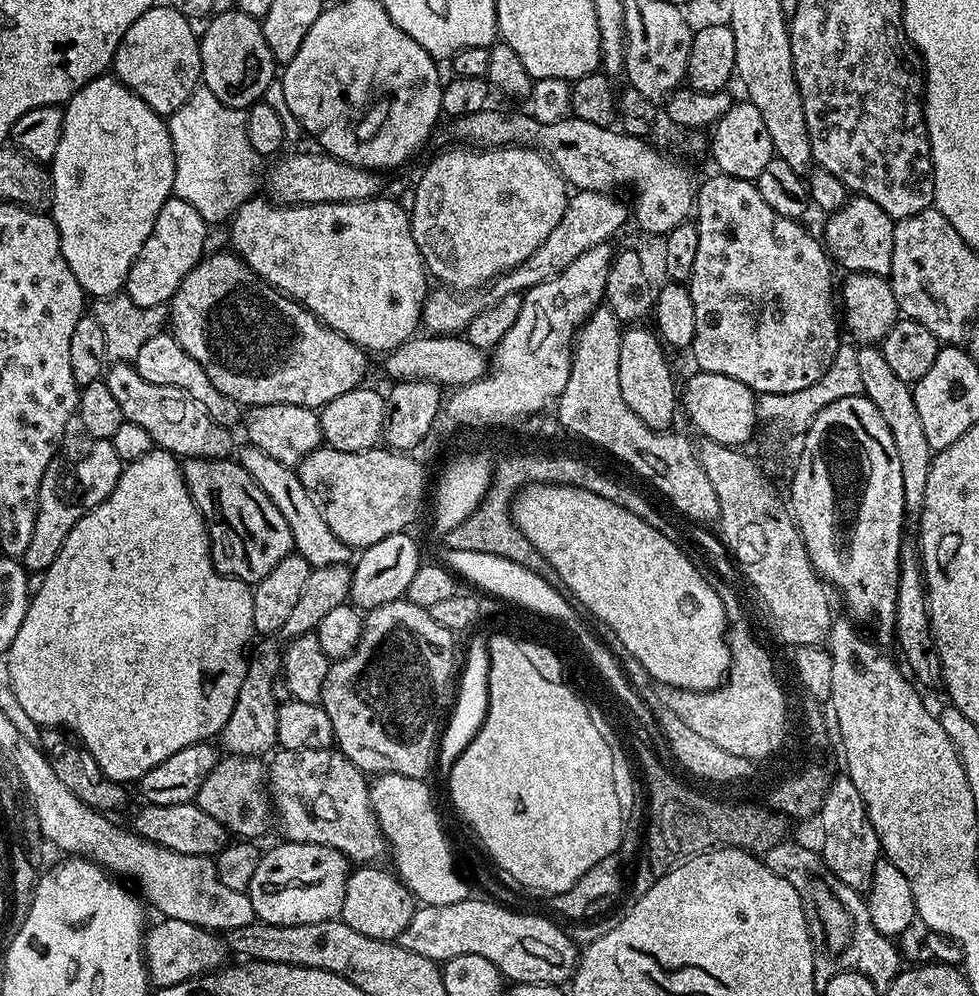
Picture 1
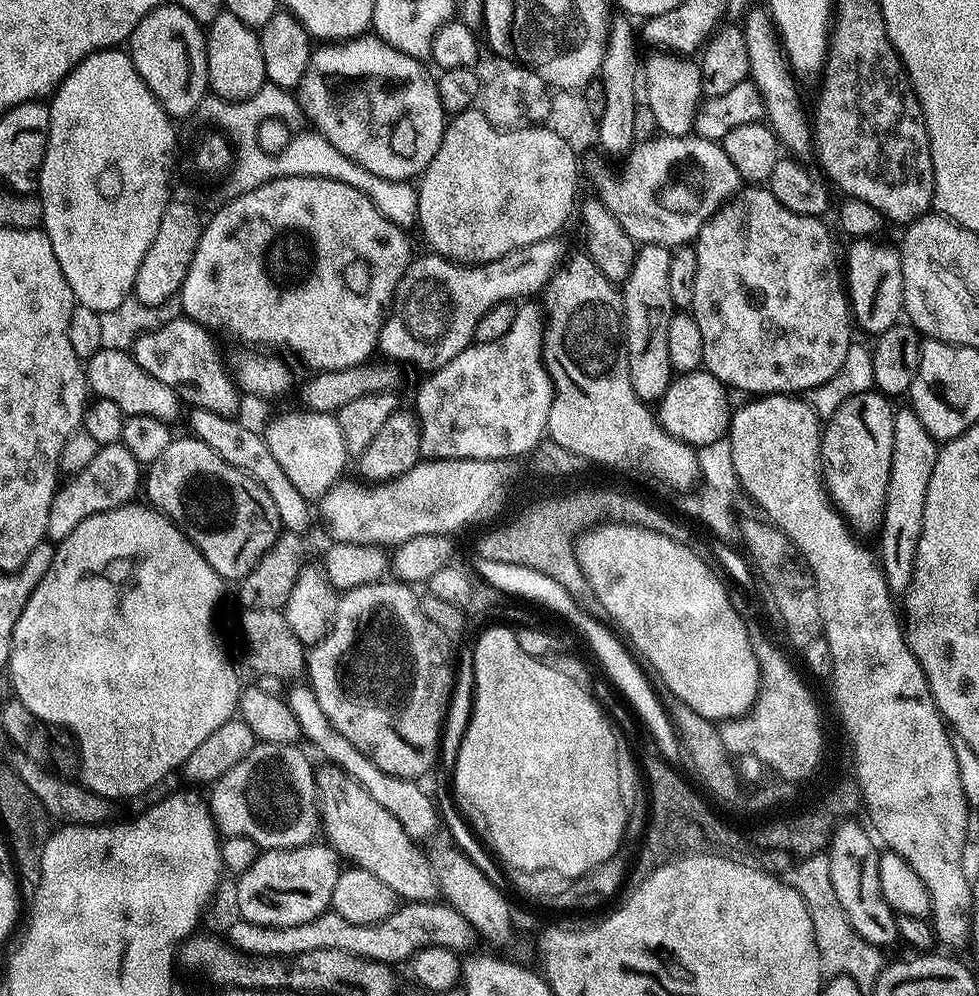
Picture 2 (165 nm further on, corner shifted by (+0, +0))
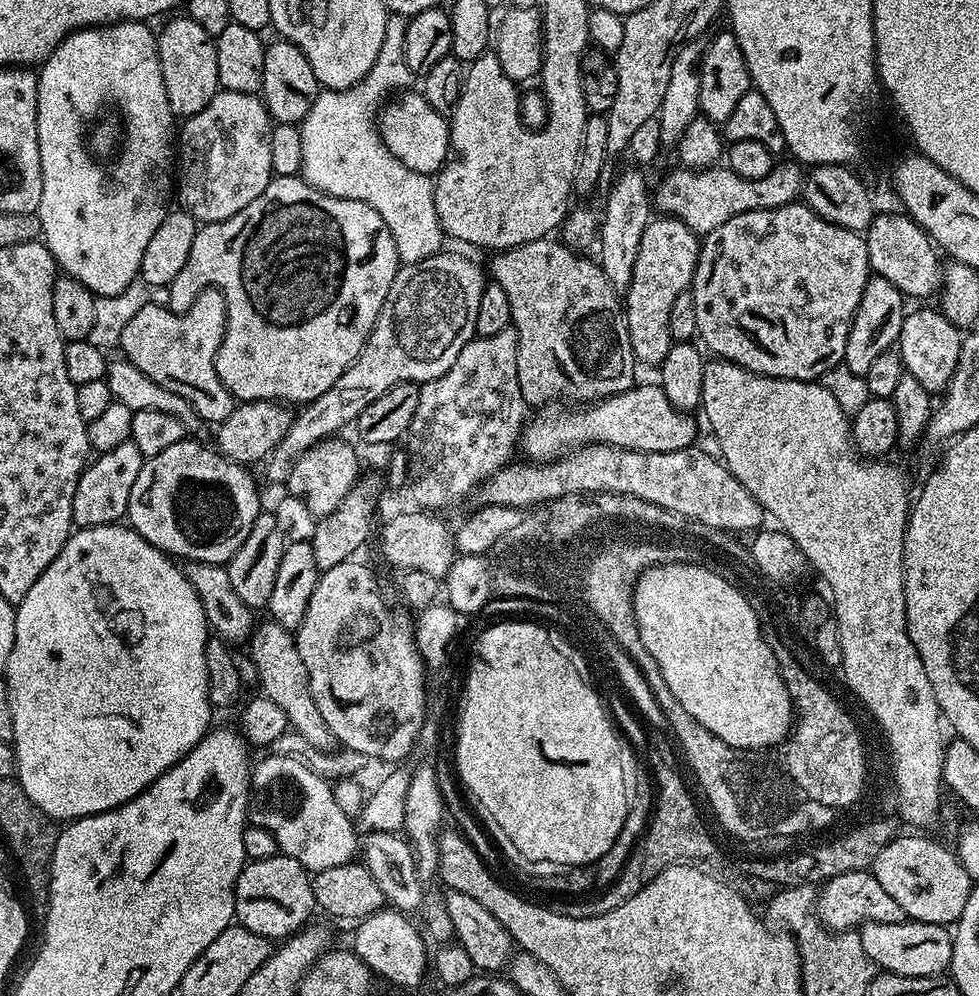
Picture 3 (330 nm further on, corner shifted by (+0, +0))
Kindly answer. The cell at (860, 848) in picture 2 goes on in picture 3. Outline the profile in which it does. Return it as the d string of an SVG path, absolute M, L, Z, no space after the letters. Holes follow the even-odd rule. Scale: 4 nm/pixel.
M863 923L858 929L862 938L862 950L871 958L877 969L893 972L899 976L938 976L943 977L952 967L953 933L942 924L870 924Z

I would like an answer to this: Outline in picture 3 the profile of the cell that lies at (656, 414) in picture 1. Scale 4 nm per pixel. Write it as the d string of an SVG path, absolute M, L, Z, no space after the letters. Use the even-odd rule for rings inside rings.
M666 215L656 219L649 219L642 234L638 262L634 262L634 274L622 298L632 352L641 365L652 366L658 366L670 354L674 343L670 334L670 309L674 307L674 298L692 287L702 243L701 237L681 220Z

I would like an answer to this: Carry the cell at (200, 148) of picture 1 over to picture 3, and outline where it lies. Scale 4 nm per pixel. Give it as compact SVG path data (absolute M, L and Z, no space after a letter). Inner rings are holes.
M395 14L389 15L382 46L379 47L377 61L373 68L365 74L364 79L344 91L321 90L314 98L314 106L310 106L310 114L301 120L298 127L302 134L302 166L300 176L310 186L330 194L334 198L350 198L358 202L366 202L386 222L390 234L396 243L401 265L422 262L426 258L441 251L446 233L440 226L438 210L434 206L433 177L427 172L410 170L410 166L402 166L394 154L382 142L378 127L378 113L382 105L389 99L391 92L399 93L413 87L414 73L408 65L408 20Z

